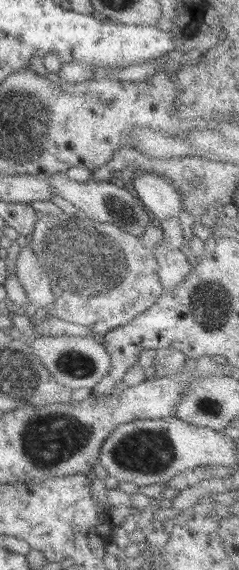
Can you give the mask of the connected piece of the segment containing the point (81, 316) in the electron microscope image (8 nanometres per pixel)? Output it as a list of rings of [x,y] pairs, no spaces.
[[[62,213],[55,217],[38,214],[29,244],[38,263],[49,277],[54,303],[51,315],[62,321],[83,325],[95,335],[104,335],[115,327],[128,324],[136,315],[148,310],[164,290],[157,276],[153,252],[143,246],[140,238],[110,223],[90,220],[83,213],[74,216]]]

